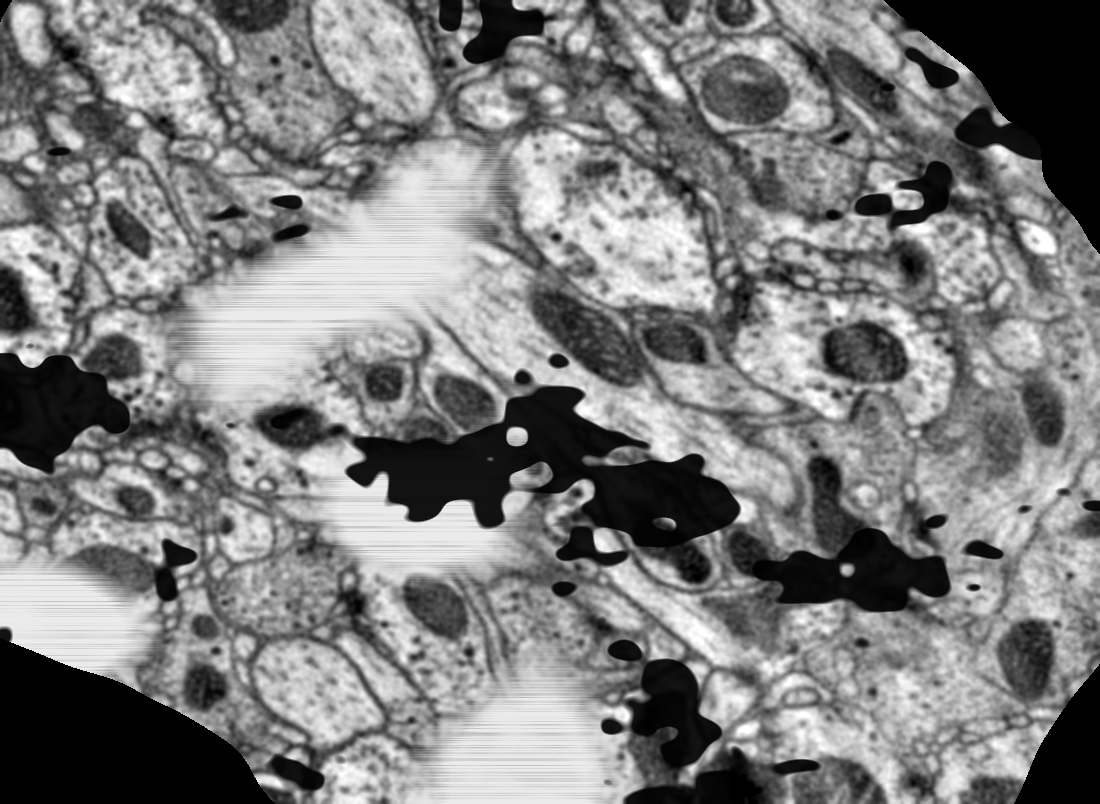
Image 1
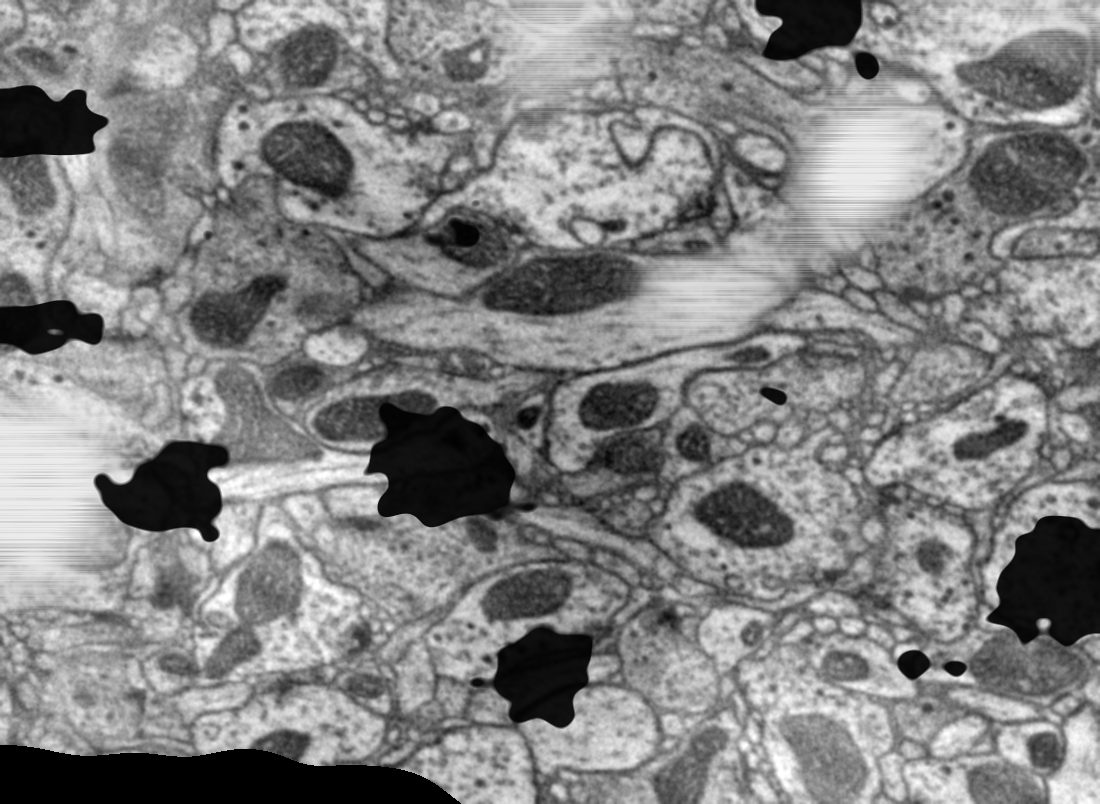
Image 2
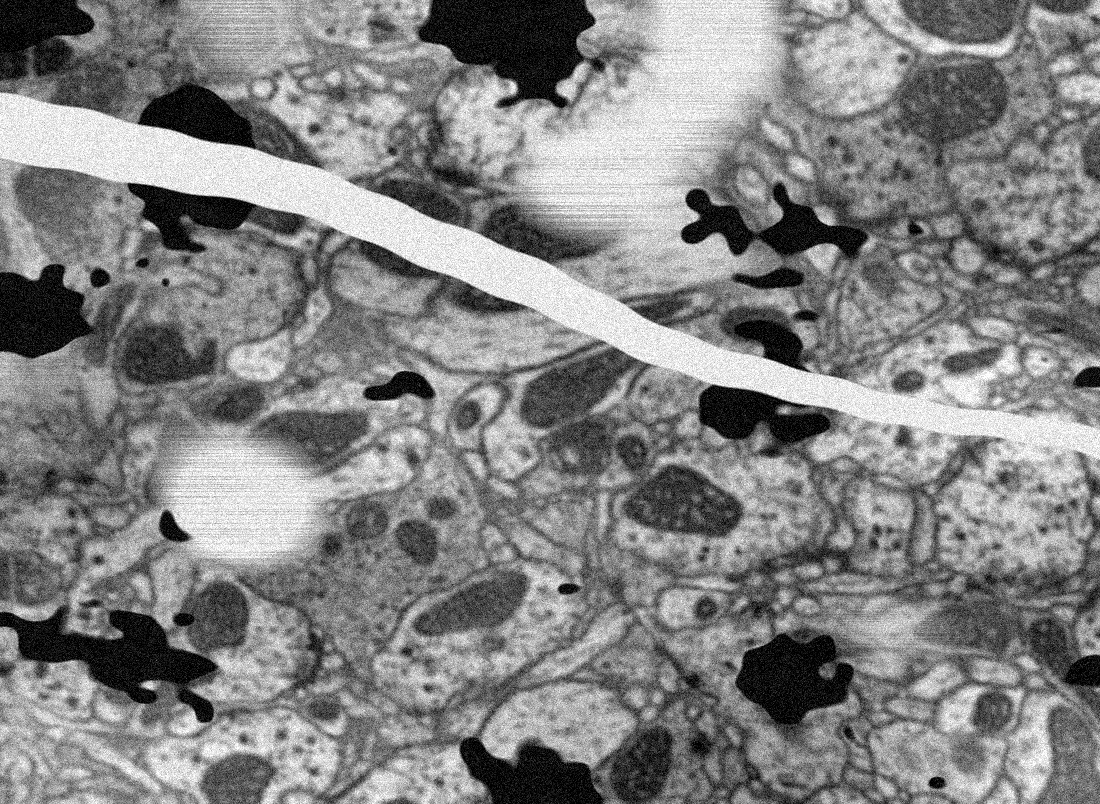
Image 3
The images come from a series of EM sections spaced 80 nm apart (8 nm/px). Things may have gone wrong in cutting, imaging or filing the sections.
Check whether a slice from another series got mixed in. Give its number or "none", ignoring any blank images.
none

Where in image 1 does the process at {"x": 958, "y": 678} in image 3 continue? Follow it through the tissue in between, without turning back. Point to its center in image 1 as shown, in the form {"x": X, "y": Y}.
{"x": 0, "y": 502}

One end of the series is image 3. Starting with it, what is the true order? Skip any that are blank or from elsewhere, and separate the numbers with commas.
3, 2, 1

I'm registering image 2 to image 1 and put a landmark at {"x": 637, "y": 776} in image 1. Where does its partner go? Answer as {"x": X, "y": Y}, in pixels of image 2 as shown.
{"x": 270, "y": 629}

